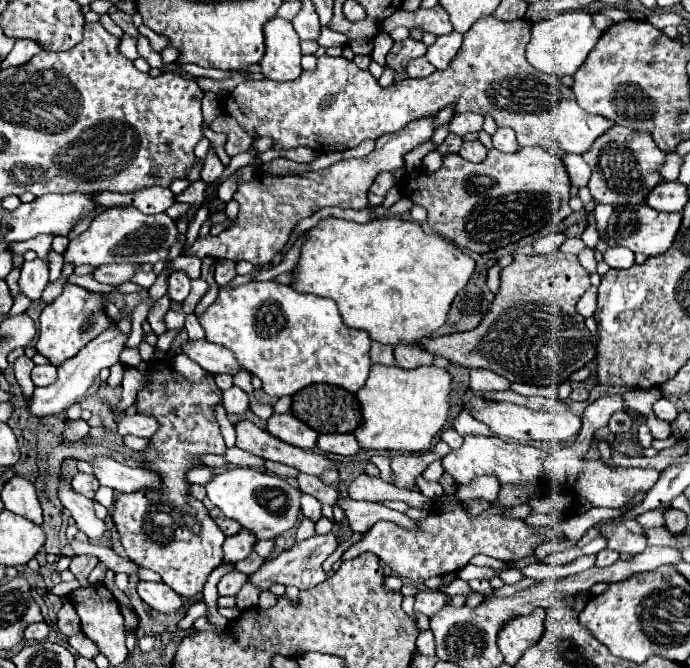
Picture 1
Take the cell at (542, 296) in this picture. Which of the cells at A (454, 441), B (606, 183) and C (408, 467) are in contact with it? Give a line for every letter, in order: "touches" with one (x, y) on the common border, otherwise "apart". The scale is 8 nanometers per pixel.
A: apart
B: apart
C: apart

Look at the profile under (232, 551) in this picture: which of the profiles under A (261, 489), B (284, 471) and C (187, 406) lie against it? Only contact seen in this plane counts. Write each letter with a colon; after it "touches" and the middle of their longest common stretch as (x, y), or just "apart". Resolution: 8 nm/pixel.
A: touches (251, 533)
B: apart
C: touches (223, 549)

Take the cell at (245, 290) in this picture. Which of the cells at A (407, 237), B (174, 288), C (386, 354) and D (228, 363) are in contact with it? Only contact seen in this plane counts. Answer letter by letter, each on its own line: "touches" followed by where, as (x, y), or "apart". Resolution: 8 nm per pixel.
A: touches (337, 309)
B: apart
C: touches (369, 351)
D: touches (227, 348)

